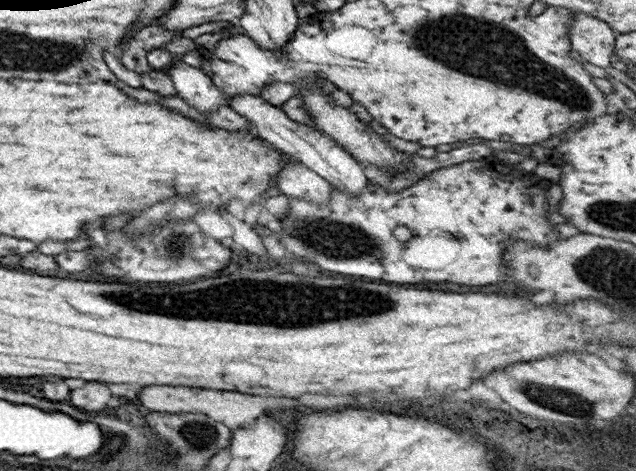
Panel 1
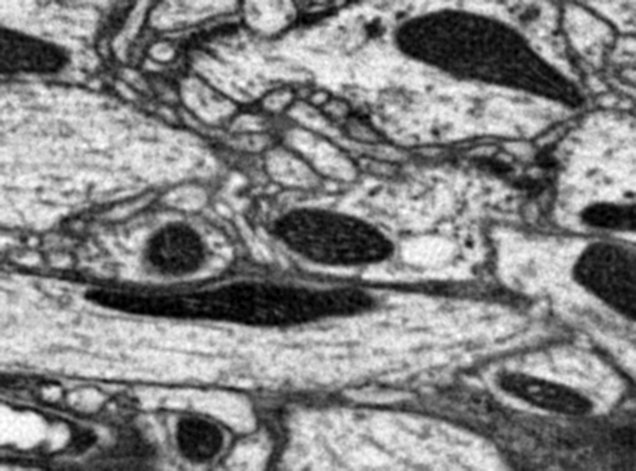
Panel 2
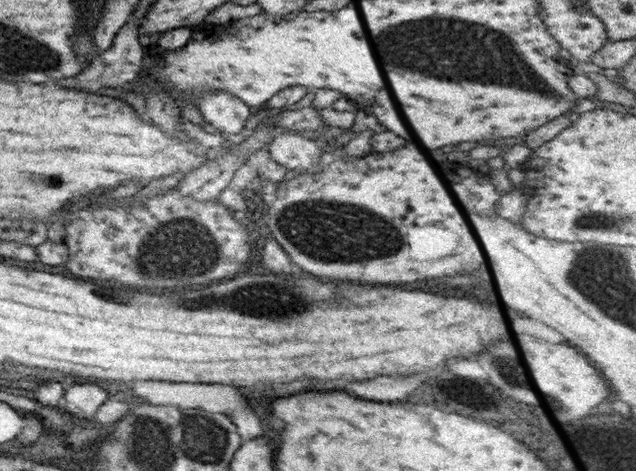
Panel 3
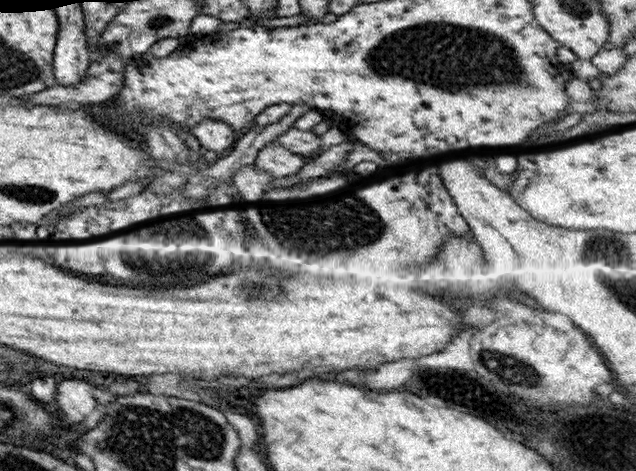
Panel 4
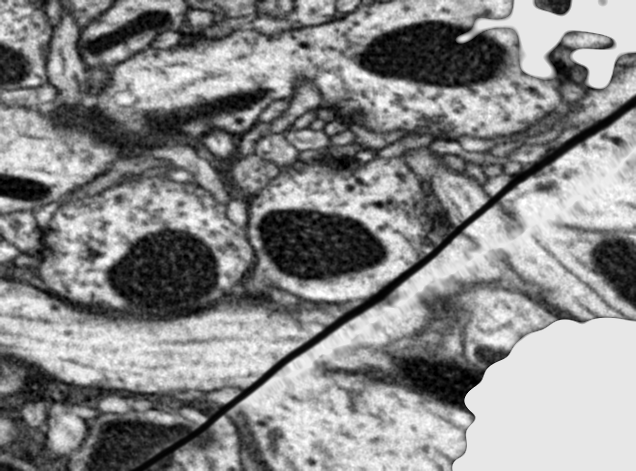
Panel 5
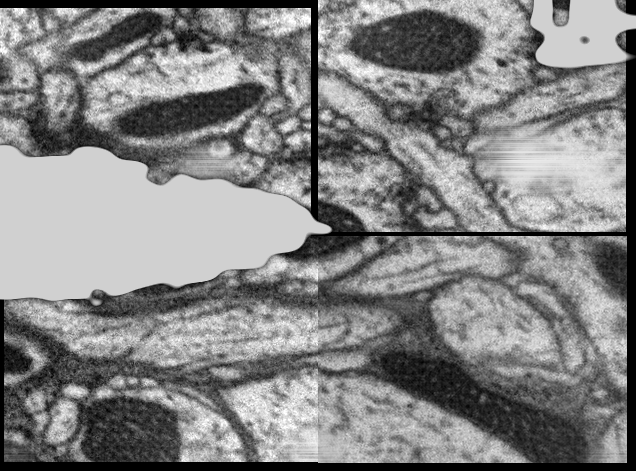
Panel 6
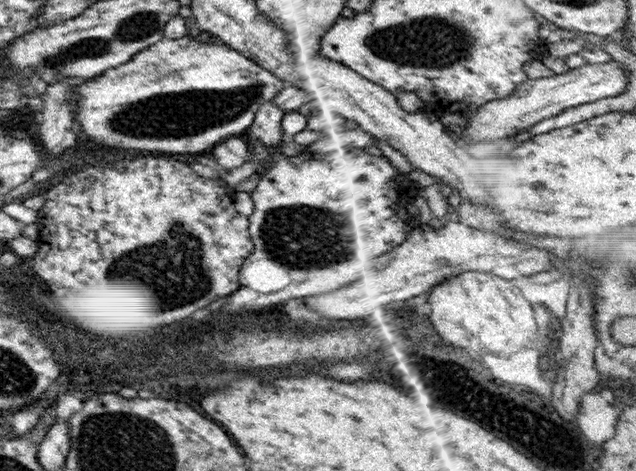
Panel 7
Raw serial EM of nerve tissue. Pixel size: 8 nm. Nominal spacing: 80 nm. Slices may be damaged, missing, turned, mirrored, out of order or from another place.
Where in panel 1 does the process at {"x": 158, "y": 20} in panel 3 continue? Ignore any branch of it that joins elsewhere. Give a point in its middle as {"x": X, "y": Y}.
{"x": 196, "y": 2}

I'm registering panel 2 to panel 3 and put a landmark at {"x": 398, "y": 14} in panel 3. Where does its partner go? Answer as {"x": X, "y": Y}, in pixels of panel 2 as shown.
{"x": 408, "y": 9}

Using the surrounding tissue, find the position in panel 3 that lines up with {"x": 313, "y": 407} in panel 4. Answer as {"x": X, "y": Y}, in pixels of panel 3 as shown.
{"x": 317, "y": 412}

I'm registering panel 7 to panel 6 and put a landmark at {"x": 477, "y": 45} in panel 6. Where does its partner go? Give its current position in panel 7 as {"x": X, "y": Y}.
{"x": 485, "y": 44}

